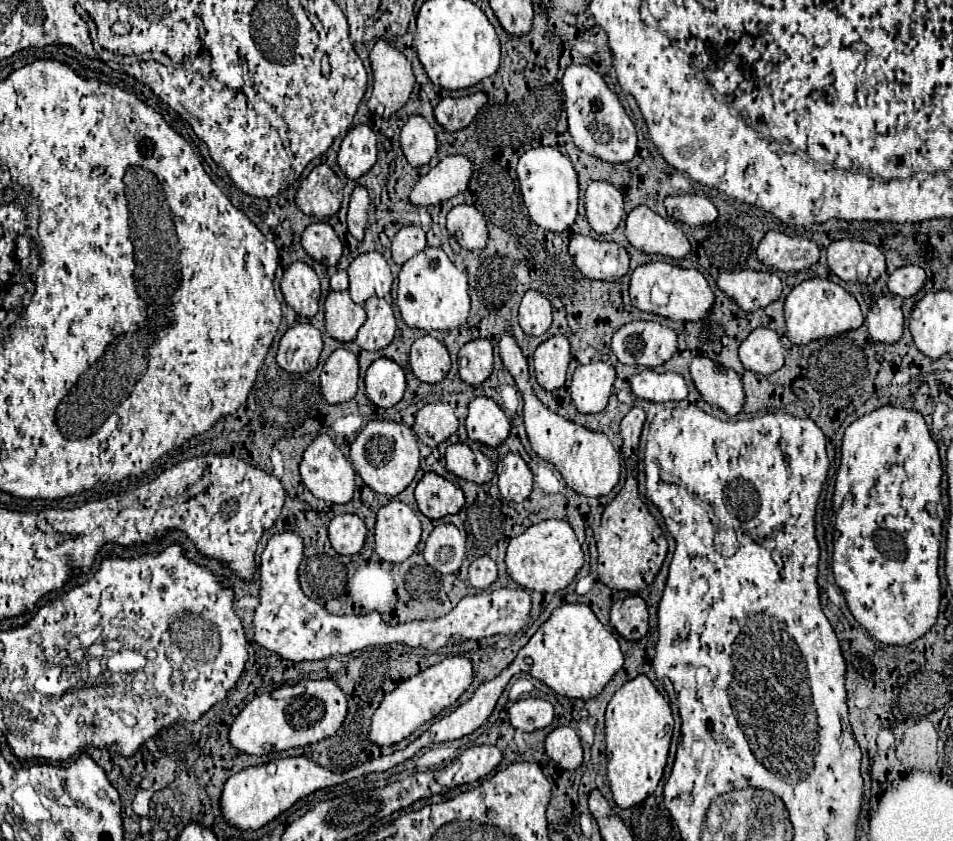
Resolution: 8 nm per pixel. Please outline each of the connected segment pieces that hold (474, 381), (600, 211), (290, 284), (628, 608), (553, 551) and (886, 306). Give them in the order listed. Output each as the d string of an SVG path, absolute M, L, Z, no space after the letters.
M478 338L464 344L458 352L458 370L460 378L466 384L478 386L482 384L492 372L492 342Z
M592 182L586 188L586 218L598 234L610 234L622 220L624 196L610 182Z
M294 262L284 270L280 280L280 288L284 300L290 308L302 318L312 318L318 312L318 298L320 298L320 280L316 272L304 264Z
M628 596L610 608L610 624L626 640L640 640L648 632L648 610L640 596Z
M544 520L532 524L520 536L512 538L506 550L508 576L526 590L558 592L564 590L582 568L584 554L580 542L566 520Z
M878 298L866 316L868 332L874 342L894 344L904 332L904 314L892 298Z

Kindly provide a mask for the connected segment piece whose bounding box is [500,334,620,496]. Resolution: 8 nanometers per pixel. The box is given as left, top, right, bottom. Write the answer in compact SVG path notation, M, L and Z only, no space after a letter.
M504 334L500 338L500 358L502 358L504 368L516 380L516 386L522 394L522 400L524 400L524 426L526 426L526 434L528 434L532 450L540 458L544 458L546 462L554 464L556 470L566 480L568 488L572 488L574 492L584 494L584 496L610 494L612 488L620 480L620 458L618 458L618 452L614 450L612 442L608 440L608 436L602 434L602 432L592 432L592 430L588 430L580 424L574 424L574 422L550 412L534 396L532 386L530 386L530 376L528 376L528 362L522 356L522 350L518 348L518 344L514 342L514 338L510 334Z

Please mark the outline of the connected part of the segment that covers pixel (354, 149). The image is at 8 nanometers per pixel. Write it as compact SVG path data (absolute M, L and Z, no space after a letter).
M366 124L354 126L342 140L338 164L342 172L356 180L366 174L376 162L376 136Z

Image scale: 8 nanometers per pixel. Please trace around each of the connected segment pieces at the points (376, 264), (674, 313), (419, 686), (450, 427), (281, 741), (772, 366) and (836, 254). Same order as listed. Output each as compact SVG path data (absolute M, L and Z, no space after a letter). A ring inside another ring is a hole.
M366 252L356 256L348 266L350 298L364 304L370 296L386 296L392 286L392 272L380 252Z
M648 262L648 264L638 266L630 278L630 298L632 298L632 304L644 312L660 314L660 316L666 316L670 320L680 320L680 322L704 318L712 310L712 304L714 304L714 294L706 278L698 270L686 270L668 262ZM654 284L662 288L664 292L668 292L670 302L666 306L650 304L650 290Z
M452 656L404 680L402 684L398 684L396 690L384 696L382 704L372 714L372 724L370 724L370 734L368 734L370 742L378 746L398 744L400 740L410 736L418 726L432 720L444 708L454 704L464 694L464 690L472 684L472 676L474 676L472 662L464 656Z
M448 402L426 404L416 412L414 432L430 448L450 438L456 430L458 430L458 418Z
M332 680L306 682L306 692L300 696L274 700L270 694L260 694L244 706L244 710L230 724L228 742L246 754L266 756L296 746L308 746L332 736L344 722L348 712L344 692Z
M756 328L740 344L740 362L746 370L768 376L784 366L784 346L770 328Z
M836 240L828 246L828 266L844 282L872 284L886 274L884 254L868 242Z

